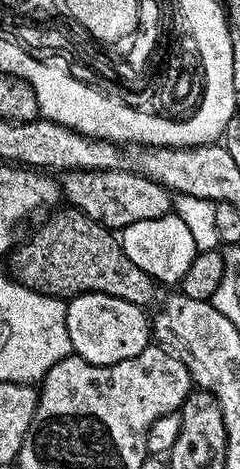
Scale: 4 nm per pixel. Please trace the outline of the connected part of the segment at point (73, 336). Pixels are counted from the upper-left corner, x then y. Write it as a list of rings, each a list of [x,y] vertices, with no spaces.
[[[76,294],[67,302],[65,324],[69,328],[71,349],[89,364],[108,366],[137,356],[149,345],[153,330],[146,318],[144,307],[129,304],[108,294]]]

